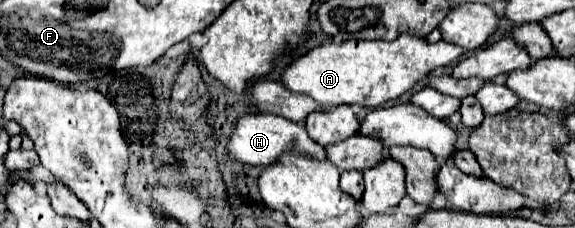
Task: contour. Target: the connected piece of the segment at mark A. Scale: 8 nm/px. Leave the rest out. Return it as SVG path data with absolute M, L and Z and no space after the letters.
M401 34L393 42L383 40L347 40L341 44L323 44L297 58L283 74L283 86L293 92L311 96L325 108L339 104L361 104L369 110L383 106L389 100L397 100L411 90L419 80L429 76L435 68L449 66L463 56L463 48L445 40L429 44L425 38Z

